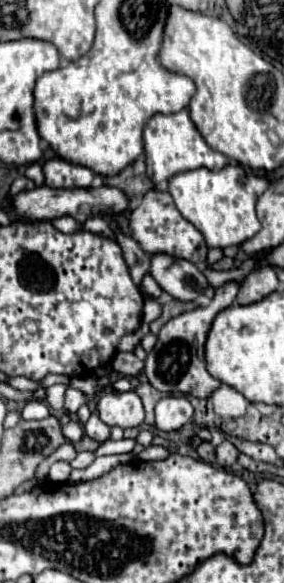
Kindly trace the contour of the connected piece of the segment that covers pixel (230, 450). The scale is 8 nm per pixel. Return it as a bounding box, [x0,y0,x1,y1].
[217,440,239,468]

